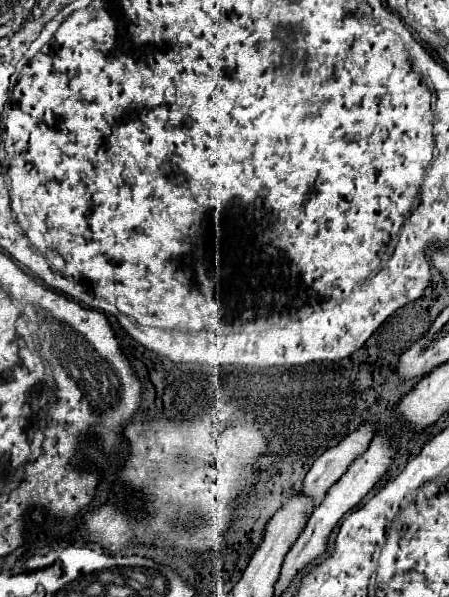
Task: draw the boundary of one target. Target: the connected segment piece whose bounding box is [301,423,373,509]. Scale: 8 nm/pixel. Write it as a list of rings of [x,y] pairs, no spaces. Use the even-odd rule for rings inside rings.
[[[365,423],[355,433],[345,437],[337,447],[325,451],[313,463],[313,467],[309,469],[309,473],[303,479],[303,487],[301,487],[301,493],[311,497],[313,509],[319,507],[319,503],[327,495],[327,489],[331,489],[331,485],[335,485],[335,481],[339,481],[339,477],[343,477],[343,473],[349,469],[351,461],[355,461],[355,457],[359,457],[367,451],[371,439],[373,439],[373,425]]]

